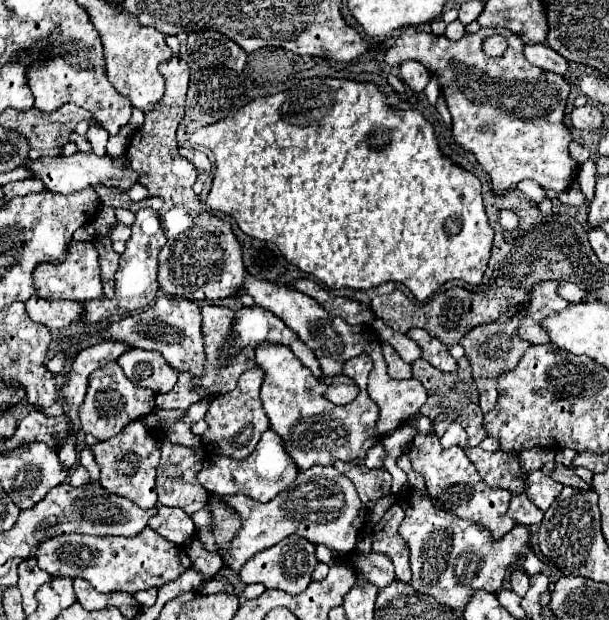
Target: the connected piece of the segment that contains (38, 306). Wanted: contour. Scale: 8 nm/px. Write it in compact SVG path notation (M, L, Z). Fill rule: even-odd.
M33 295L25 305L27 305L29 317L49 329L67 327L75 321L81 321L85 315L83 303L77 303L77 301L45 301Z

